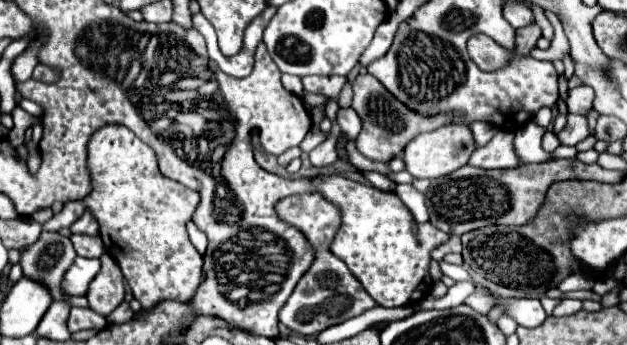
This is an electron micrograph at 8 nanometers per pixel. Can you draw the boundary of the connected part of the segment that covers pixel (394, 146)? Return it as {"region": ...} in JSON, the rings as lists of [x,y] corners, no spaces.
{"region":[[[359,74],[353,82],[353,108],[363,120],[363,130],[357,138],[359,152],[373,160],[373,162],[389,162],[393,156],[401,154],[403,148],[421,132],[431,132],[443,124],[451,124],[457,114],[417,114],[415,110],[409,110],[405,104],[397,102],[389,90],[383,88],[371,74]]]}

